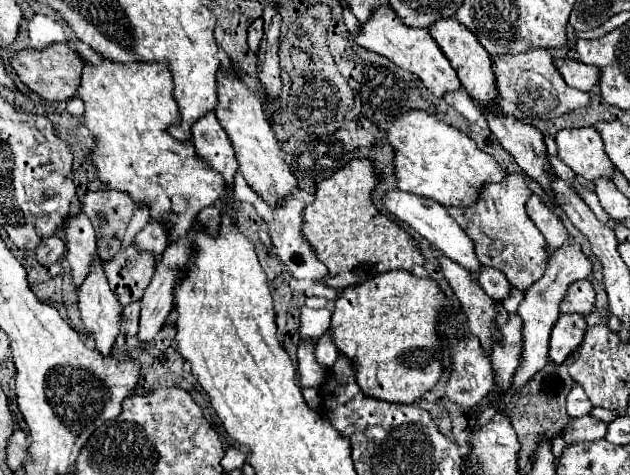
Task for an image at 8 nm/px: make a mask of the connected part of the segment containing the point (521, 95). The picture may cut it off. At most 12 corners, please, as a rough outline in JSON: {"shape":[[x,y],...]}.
{"shape":[[546,49],[496,57],[500,97],[526,117],[590,107]]}

